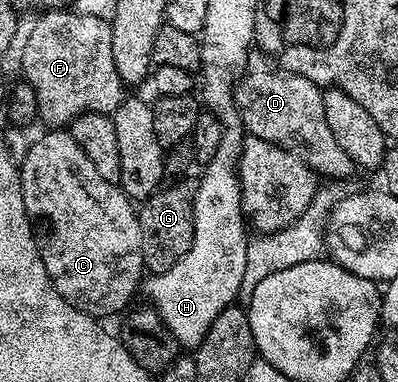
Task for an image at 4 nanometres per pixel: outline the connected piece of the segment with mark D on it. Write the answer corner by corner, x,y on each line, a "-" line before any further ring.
263,52
255,53
248,53
245,69
233,86
235,107
239,110
244,131
252,138
260,138
289,151
316,175
347,178
356,173
355,162
341,152
333,131
329,124
325,124
323,90
313,80
283,69
274,57

